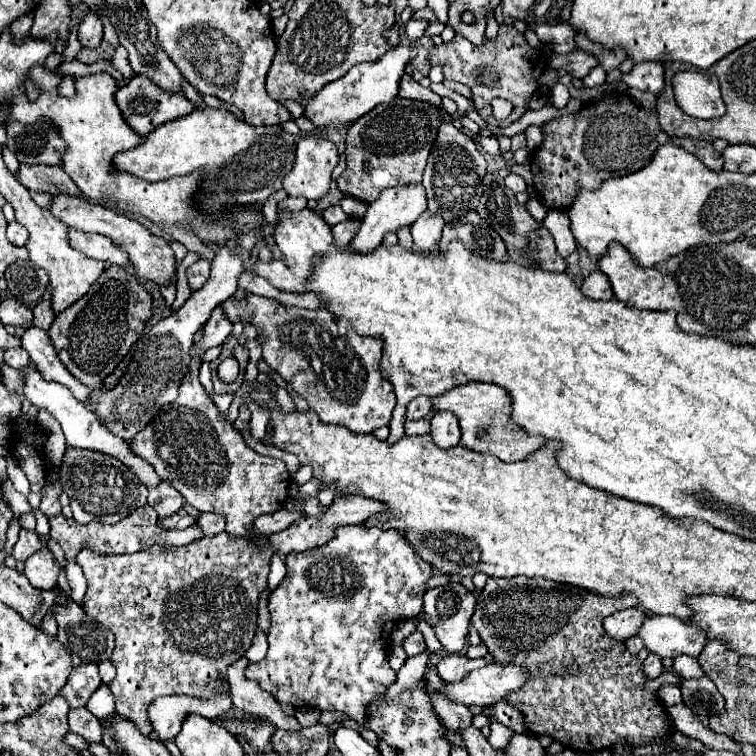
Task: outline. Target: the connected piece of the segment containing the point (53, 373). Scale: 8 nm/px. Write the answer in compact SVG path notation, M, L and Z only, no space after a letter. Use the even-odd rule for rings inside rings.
M29 327L27 333L21 335L21 345L27 349L31 363L37 367L37 371L43 375L43 379L47 381L55 381L65 385L73 397L77 397L79 401L87 401L89 399L89 387L81 385L67 369L65 365L59 361L51 339L47 339L47 331L39 329L39 327Z

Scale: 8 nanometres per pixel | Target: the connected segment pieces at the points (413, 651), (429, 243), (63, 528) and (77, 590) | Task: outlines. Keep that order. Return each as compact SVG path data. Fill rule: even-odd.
M413 631L405 641L403 641L403 649L405 653L411 657L411 655L419 655L423 649L425 649L425 639L419 631Z
M427 211L411 225L411 235L413 235L413 243L417 245L419 253L427 253L433 251L433 247L439 243L441 239L441 229L443 229L445 221L437 219L435 215L429 215Z
M151 505L139 507L137 511L133 511L129 517L121 519L115 525L105 525L105 523L99 523L99 521L93 521L89 525L81 525L81 523L73 521L73 519L63 517L63 515L49 517L49 525L51 525L49 537L55 539L61 545L61 549L65 551L67 559L75 559L77 551L83 545L93 547L93 551L97 551L97 553L117 553L117 555L123 555L123 553L137 553L137 551L149 549L153 545L181 547L193 543L193 541L203 539L202 531L196 524L185 530L165 530L157 527L157 513L155 513L155 509Z
M67 561L67 563L65 563L65 575L67 575L69 587L71 587L71 599L81 605L81 603L83 603L83 595L85 595L85 591L87 591L85 575L83 575L81 567L79 567L75 561Z

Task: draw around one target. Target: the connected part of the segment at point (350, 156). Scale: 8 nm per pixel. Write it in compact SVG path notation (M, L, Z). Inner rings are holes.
M395 97L393 101L371 109L367 115L357 119L357 123L353 123L347 131L347 167L337 179L341 193L369 205L387 187L421 183L421 173L427 165L427 157L437 139L439 127L441 111L425 101ZM365 161L369 165L369 171L365 171Z

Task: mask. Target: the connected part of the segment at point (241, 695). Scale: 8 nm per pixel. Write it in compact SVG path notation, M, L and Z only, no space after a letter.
M241 657L227 669L227 681L231 685L233 705L241 711L251 713L251 715L267 717L277 729L287 729L287 731L301 729L297 719L283 713L281 705L275 699L269 699L269 695L265 695L261 691L261 687L257 687L257 683L245 679L243 671L245 671L247 663L249 663L249 659Z

